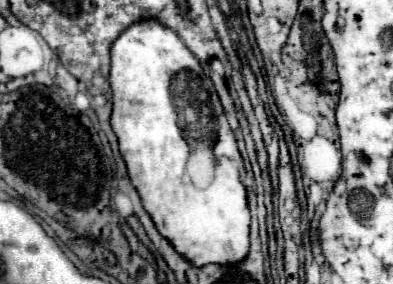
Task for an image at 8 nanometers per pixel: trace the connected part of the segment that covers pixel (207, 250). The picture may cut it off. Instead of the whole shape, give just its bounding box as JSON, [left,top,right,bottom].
[110,21,250,267]

